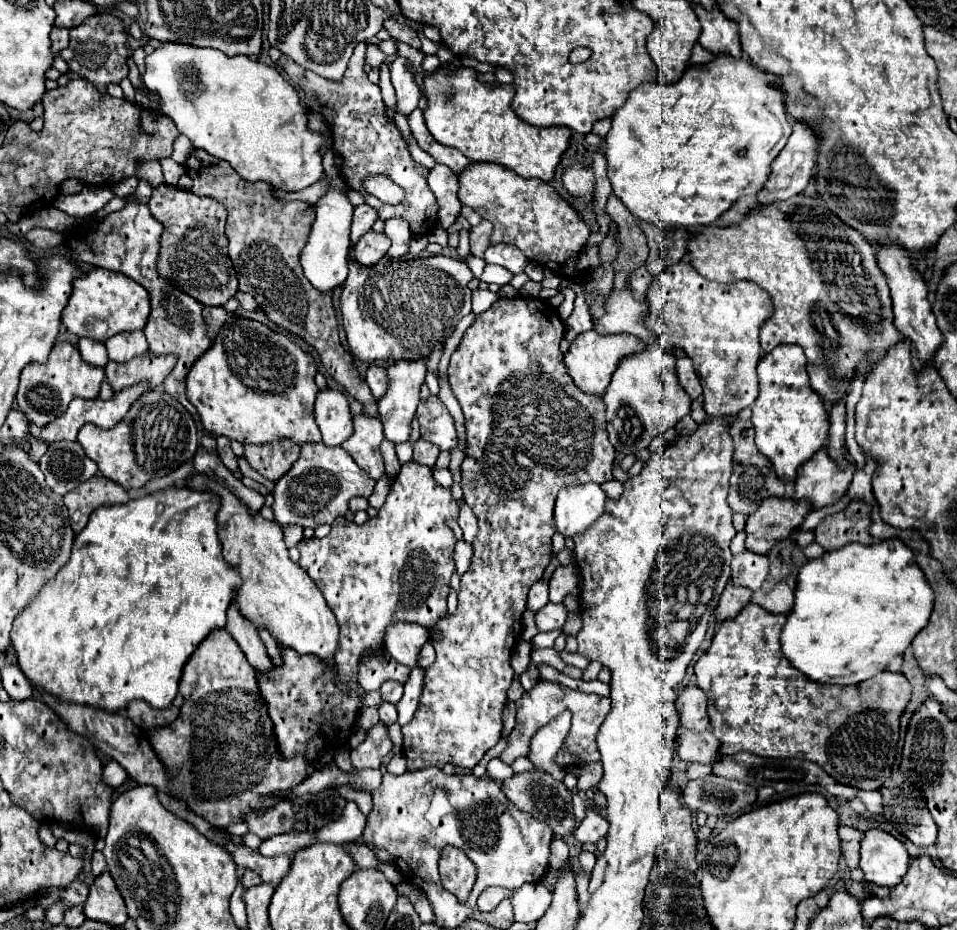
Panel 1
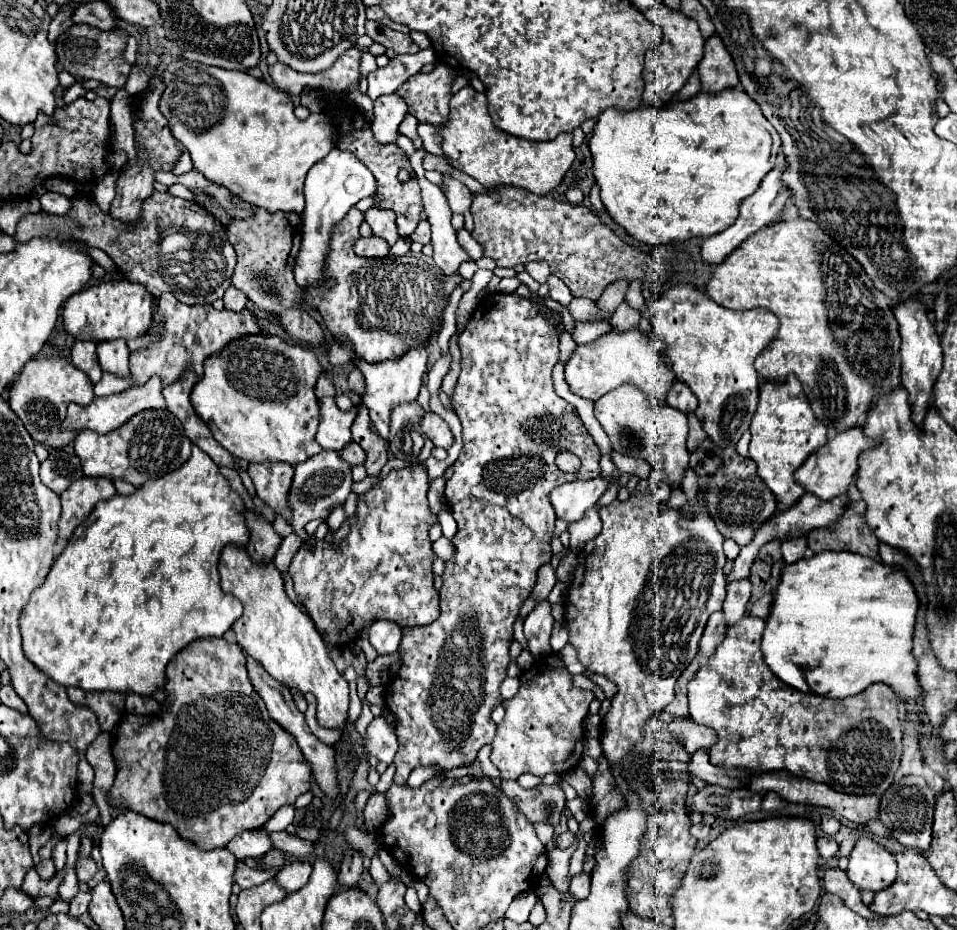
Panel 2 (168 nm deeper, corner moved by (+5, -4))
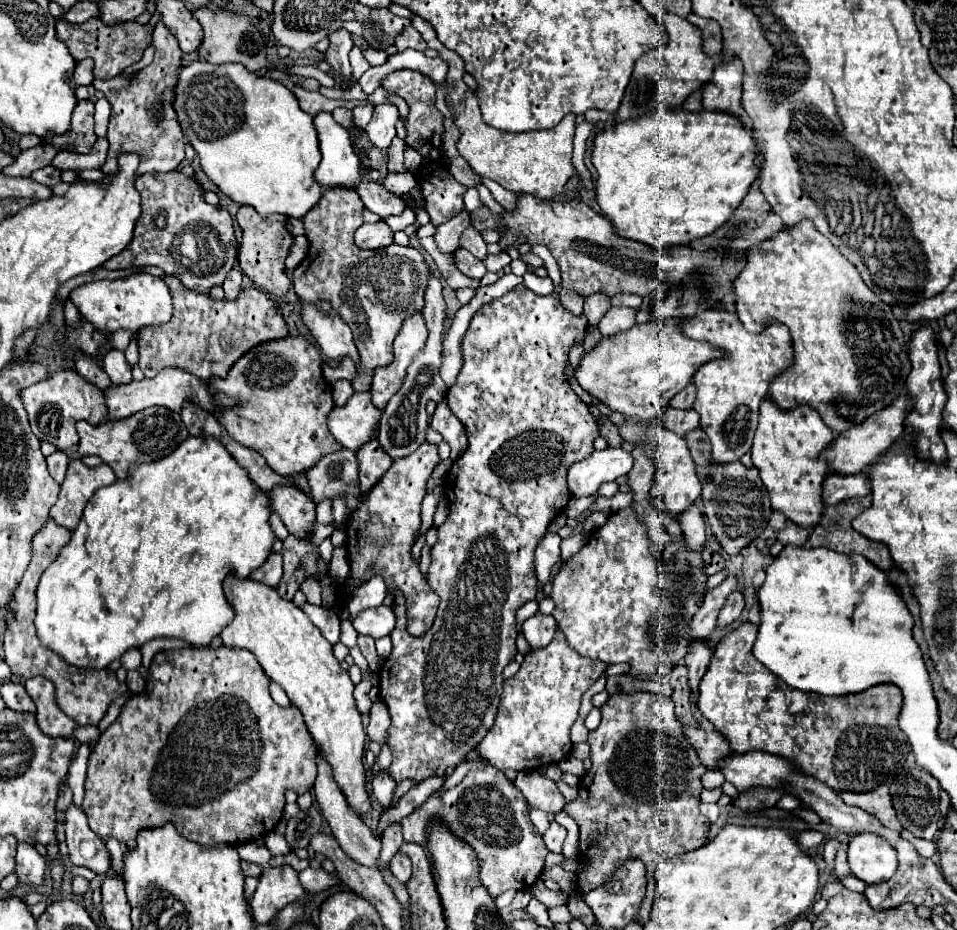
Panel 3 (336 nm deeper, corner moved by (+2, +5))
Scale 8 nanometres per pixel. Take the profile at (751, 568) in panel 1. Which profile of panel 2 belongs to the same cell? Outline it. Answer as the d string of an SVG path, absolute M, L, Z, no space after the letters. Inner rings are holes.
M733 581L727 585L727 597L723 603L725 625L735 625L747 611L747 603L751 597L751 581Z

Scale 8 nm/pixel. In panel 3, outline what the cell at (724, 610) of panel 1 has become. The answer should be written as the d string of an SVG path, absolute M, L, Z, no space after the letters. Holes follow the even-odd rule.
M698 640L692 644L688 656L684 658L684 664L688 666L688 678L690 678L690 688L696 696L698 692L698 684L710 664L710 658L712 658L712 648L708 646L708 640Z

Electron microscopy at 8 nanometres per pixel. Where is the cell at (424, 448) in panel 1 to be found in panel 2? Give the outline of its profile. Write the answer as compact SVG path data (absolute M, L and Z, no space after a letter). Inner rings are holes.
M417 403L397 405L389 421L389 451L395 459L405 463L423 463L433 449L433 443L421 435L419 423L425 415L425 409Z

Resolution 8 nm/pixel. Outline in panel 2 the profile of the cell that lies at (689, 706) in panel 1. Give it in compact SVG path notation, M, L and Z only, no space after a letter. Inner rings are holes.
M673 719L669 723L669 731L673 733L673 737L677 737L683 747L687 749L687 753L695 753L699 749L709 749L717 743L717 733L709 727L701 727L697 723L693 723L691 719Z

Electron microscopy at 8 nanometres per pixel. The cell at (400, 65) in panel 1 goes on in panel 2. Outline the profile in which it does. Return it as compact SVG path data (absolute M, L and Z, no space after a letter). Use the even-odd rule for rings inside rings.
M381 95L377 101L375 101L375 107L373 107L373 123L371 123L371 129L373 129L373 135L375 135L375 141L381 143L381 145L387 145L387 143L395 143L399 131L399 123L403 121L403 117L407 115L407 105L405 101L399 97L399 95Z

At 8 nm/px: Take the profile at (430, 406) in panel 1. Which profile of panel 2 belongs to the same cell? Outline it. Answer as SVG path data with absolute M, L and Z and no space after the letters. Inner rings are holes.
M427 411L425 417L421 419L421 429L423 429L423 433L433 441L435 447L449 449L449 447L455 443L455 437L453 437L449 425L447 425L437 413Z

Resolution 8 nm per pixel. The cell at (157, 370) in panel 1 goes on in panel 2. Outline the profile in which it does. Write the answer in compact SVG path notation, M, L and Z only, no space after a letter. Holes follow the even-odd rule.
M165 293L157 299L159 315L163 315L163 321L159 323L161 337L147 345L145 349L131 353L131 379L135 385L143 385L149 377L159 375L163 385L171 385L179 379L183 379L185 371L191 367L199 377L203 375L203 363L207 357L221 353L233 337L245 337L249 333L261 333L261 327L255 319L255 315L249 309L243 309L239 313L235 311L217 311L211 305L183 305L173 295Z

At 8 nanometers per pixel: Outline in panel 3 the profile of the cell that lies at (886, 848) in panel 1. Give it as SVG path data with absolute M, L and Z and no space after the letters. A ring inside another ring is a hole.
M856 834L848 844L848 864L856 878L866 884L888 880L896 872L896 850L880 836Z

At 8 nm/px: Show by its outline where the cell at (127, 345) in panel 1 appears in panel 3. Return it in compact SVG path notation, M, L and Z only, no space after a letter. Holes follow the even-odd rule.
M110 350L104 358L104 372L110 376L112 384L126 384L132 382L132 366L128 364L122 350Z

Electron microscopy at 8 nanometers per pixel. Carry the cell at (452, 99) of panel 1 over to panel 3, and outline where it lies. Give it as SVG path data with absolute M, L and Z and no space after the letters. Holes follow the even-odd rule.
M420 16L412 18L412 26L422 34L426 40L428 48L434 48L440 52L442 60L448 60L450 72L448 72L448 92L446 92L446 102L450 106L450 112L454 114L454 124L460 130L460 140L456 144L460 156L470 164L470 168L482 176L482 178L492 178L500 186L512 192L526 192L536 198L554 198L562 192L564 184L568 178L574 174L572 166L572 140L574 140L574 118L572 114L564 116L554 128L550 130L540 130L540 132L522 132L522 134L512 134L504 130L496 130L488 126L482 120L478 96L472 88L468 88L462 80L466 74L464 62L460 56L452 50L448 50L436 36L434 28L426 22L420 20Z

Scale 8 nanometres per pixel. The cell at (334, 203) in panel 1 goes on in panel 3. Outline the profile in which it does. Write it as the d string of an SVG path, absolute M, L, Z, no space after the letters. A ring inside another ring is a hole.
M320 112L314 118L314 124L318 128L318 140L320 140L320 152L322 152L322 162L314 172L314 180L330 190L330 188L356 188L360 182L376 182L380 174L374 168L362 166L360 156L352 148L352 138L348 130L344 130L340 124L334 122L330 112Z

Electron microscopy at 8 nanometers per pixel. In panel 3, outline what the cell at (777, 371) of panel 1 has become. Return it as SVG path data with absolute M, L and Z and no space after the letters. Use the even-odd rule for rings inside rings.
M772 398L762 400L760 422L752 444L752 462L768 488L772 508L804 528L816 526L824 512L822 480L828 474L828 466L820 460L820 452L832 440L832 430L820 420L820 414L812 406L798 404L784 410Z

